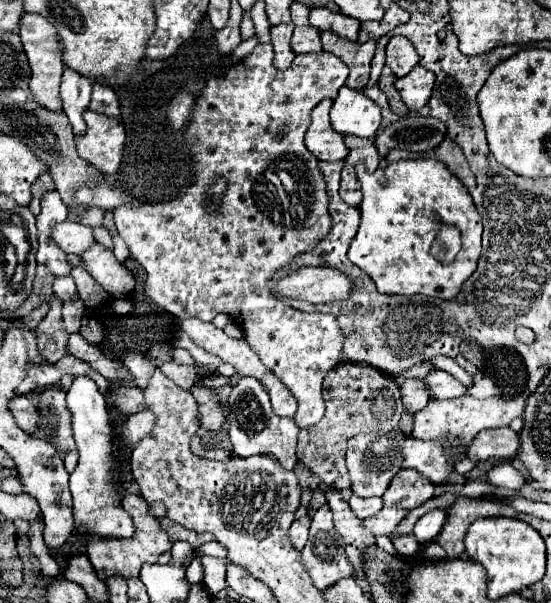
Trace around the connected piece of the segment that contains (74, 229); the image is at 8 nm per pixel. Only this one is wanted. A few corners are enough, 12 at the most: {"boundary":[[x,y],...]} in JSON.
{"boundary":[[76,221],[54,227],[52,239],[66,253],[96,245],[92,227]]}

